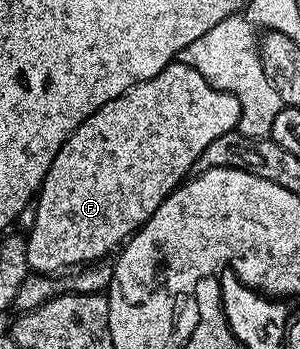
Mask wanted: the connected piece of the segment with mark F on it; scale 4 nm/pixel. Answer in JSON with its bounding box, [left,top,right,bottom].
[27,62,240,274]

